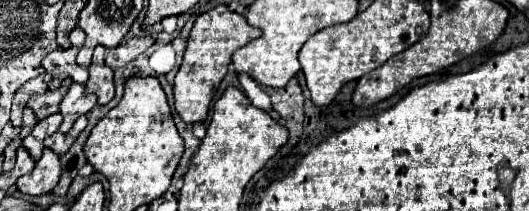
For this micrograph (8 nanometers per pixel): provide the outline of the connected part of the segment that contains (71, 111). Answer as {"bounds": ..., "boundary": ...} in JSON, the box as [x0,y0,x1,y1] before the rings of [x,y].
{"bounds":[59,85,97,133],"boundary":[[[71,85],[67,95],[61,101],[61,115],[63,115],[63,123],[59,127],[61,133],[67,133],[71,129],[71,125],[81,117],[87,115],[93,107],[97,105],[97,97],[95,95],[87,95],[83,85]]]}

